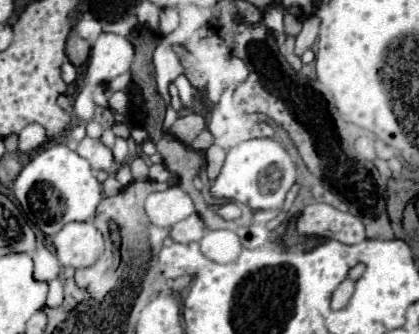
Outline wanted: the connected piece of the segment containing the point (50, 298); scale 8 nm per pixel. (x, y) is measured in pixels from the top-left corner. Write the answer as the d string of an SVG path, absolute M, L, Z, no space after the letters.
M55 279L49 282L49 291L47 294L45 305L50 308L58 307L64 300L64 296L57 296L57 285L59 283L62 283L59 279Z

